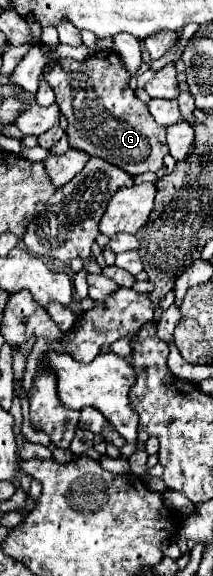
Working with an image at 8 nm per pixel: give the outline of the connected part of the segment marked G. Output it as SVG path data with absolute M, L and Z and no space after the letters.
M102 50L84 62L60 58L58 64L60 66L48 70L46 80L68 122L66 136L70 148L102 158L130 176L158 172L162 168L162 158L168 154L166 128L154 122L148 106L138 100L134 90L128 86L130 76L120 56L114 50Z

